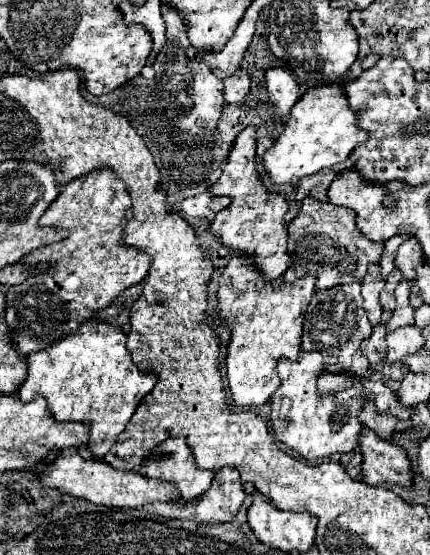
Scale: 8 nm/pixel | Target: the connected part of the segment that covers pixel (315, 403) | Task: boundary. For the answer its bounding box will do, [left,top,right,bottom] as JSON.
[271,351,363,461]

